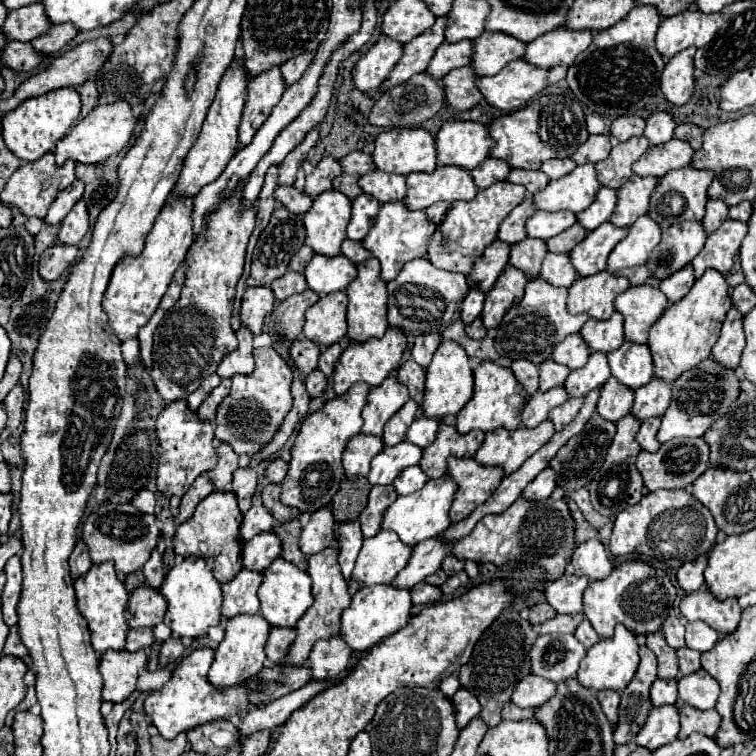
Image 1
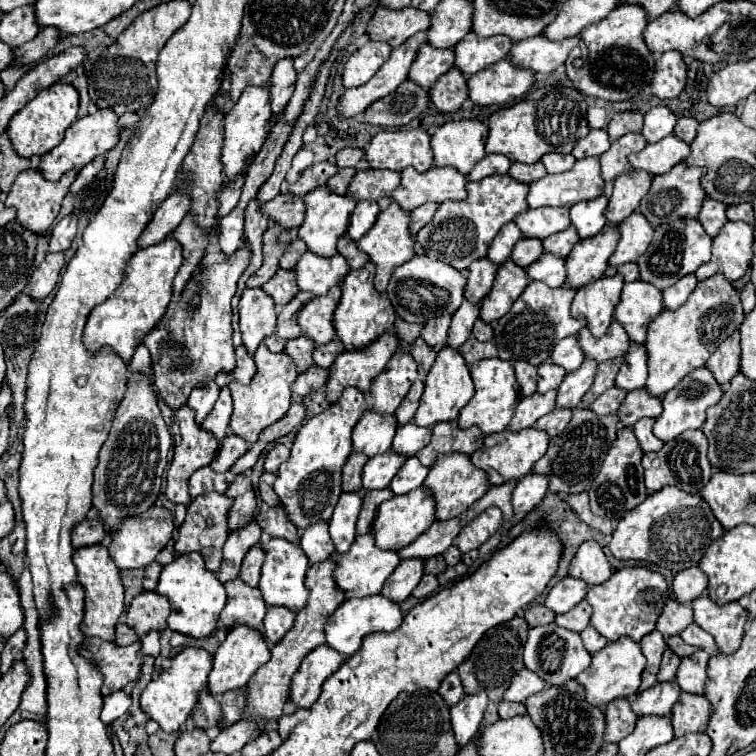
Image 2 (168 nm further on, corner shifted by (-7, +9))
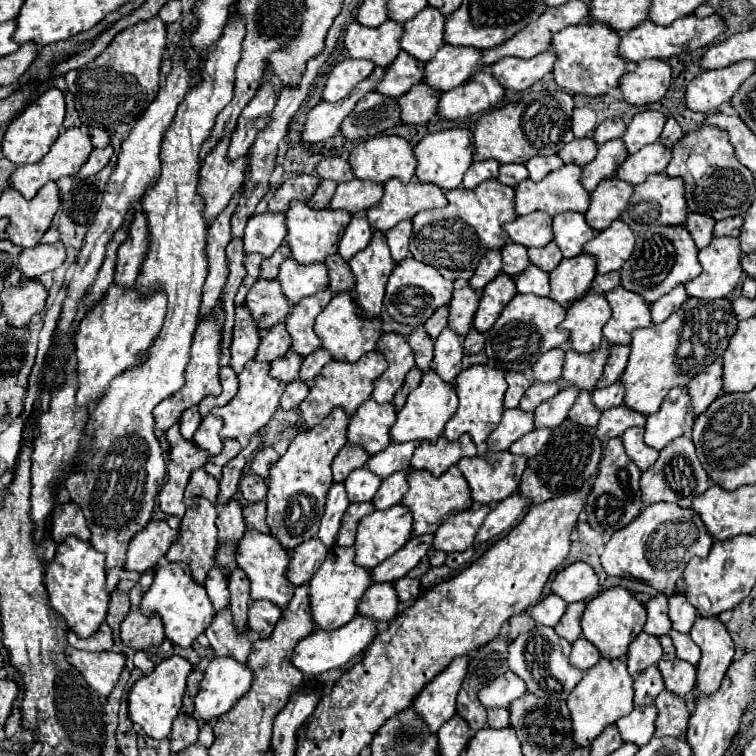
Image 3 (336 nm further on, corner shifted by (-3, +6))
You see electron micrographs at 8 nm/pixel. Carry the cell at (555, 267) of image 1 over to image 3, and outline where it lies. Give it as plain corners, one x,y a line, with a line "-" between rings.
529,265
529,269
525,269
515,279
515,283
517,283
519,293
535,293
541,297
549,295
549,273
535,265

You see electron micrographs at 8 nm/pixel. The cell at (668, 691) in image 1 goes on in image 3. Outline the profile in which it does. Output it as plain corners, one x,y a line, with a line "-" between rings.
655,703
647,705
647,707
635,705
629,715
625,715
617,721
617,727
619,727
623,741
631,741
631,743
637,743
637,745
649,743
649,739
655,733
657,713
659,711
657,711

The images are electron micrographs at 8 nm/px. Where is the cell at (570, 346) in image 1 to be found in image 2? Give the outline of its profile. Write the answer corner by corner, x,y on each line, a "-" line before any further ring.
569,336
569,338
563,338
555,348
553,348
553,354
551,354
551,362
561,366
563,370
567,372
573,372
581,366
581,362
585,360
575,336

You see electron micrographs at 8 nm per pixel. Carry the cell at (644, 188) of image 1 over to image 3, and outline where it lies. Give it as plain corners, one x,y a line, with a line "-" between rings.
617,177
599,183
599,187
591,193
591,207
585,213
587,223
597,231
607,229
623,213
631,195
633,185

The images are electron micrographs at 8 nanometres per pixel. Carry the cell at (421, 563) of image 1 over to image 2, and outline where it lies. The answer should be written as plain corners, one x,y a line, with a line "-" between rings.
415,558
401,560
399,568
395,568
395,572
385,580
381,594
399,604
411,594
411,590
417,586
421,576
423,576
423,560
415,560

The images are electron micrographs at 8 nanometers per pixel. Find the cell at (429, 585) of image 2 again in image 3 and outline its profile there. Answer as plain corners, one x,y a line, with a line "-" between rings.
403,577
395,581
395,589
399,595
399,601
411,601
417,599
421,595
421,583
419,579
411,579
411,577

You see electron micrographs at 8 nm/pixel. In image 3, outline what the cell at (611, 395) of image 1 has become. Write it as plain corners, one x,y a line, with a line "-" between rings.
587,391
579,393
573,409
569,411
569,419
573,419
579,425
587,425
587,427
595,427
599,423
601,411
595,407
591,395

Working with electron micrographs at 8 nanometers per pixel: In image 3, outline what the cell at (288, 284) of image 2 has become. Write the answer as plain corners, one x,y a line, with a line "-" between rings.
259,279
247,293
245,305
249,307
249,311
261,331
273,327
273,323
285,321
285,317
289,313
287,297
283,295
277,279
271,279
271,281

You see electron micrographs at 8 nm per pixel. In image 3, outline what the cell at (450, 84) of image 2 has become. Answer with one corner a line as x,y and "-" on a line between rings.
425,81
411,87
411,91
407,91
407,95
399,97
403,123
409,123
409,125
429,123
437,115
439,99
441,99
439,89
433,89

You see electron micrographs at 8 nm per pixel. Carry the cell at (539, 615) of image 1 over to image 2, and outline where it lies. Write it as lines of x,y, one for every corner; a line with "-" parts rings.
533,604
533,606
529,606
525,610
523,618
527,620
529,626
537,626
537,624
549,624
549,622
553,622
555,614
549,612
549,608
543,606
543,604

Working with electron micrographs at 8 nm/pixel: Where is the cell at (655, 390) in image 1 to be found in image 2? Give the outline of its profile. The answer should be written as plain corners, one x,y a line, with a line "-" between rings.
645,388
629,392
623,400
623,404
619,406
619,422
627,428
631,428
637,420
641,418
657,418
663,412
661,408
661,398
651,396

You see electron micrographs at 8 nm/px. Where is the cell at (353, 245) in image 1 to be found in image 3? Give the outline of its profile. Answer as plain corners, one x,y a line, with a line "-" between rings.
333,253
327,257
327,267
329,267
329,277
331,277
331,291
333,293
339,293
339,291
347,291
347,289
353,289
353,283
355,283
355,275
349,267
349,263
339,255
339,253

